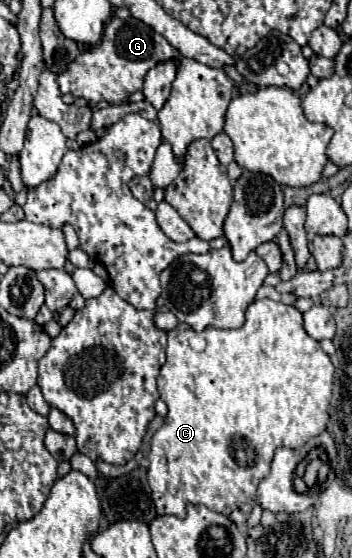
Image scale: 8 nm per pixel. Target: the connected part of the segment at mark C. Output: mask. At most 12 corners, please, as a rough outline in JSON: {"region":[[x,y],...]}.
{"region":[[295,306],[169,330],[157,514],[255,500],[325,430],[333,364]]}

